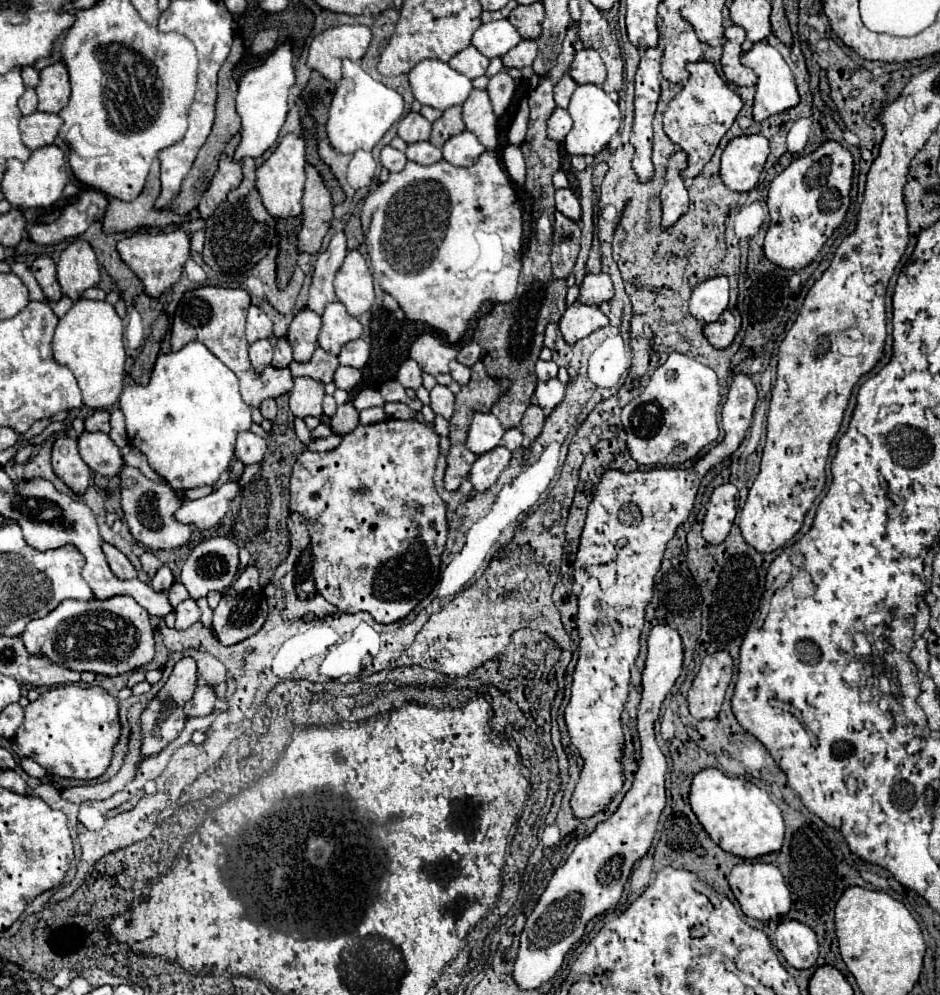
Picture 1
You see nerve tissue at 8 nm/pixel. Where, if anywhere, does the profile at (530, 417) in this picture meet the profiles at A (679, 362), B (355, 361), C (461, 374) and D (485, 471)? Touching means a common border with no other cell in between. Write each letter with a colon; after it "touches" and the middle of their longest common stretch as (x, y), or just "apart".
A: apart
B: apart
C: apart
D: apart

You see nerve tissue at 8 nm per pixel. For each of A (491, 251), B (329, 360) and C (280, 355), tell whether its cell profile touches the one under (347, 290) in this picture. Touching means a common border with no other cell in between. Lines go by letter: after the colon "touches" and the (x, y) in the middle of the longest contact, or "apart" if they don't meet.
A: touches (369, 266)
B: apart
C: apart

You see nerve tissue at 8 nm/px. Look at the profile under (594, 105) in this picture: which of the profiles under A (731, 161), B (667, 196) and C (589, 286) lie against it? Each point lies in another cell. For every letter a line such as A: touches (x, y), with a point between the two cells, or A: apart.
A: apart
B: apart
C: apart

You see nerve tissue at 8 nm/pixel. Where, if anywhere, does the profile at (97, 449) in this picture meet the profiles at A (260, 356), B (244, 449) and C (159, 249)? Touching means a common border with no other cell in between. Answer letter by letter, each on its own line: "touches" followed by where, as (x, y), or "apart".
A: apart
B: apart
C: apart

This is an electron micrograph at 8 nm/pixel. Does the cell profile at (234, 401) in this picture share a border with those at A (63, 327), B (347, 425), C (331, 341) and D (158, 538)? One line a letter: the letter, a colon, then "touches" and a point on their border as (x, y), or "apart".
A: touches (120, 395)
B: apart
C: apart
D: touches (169, 485)

